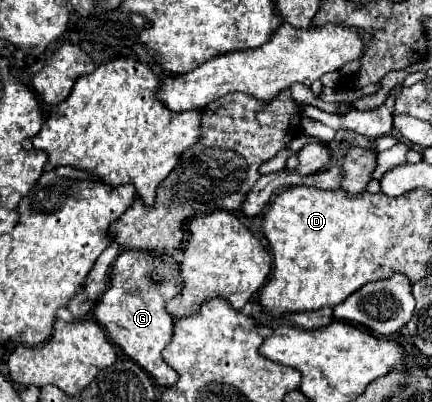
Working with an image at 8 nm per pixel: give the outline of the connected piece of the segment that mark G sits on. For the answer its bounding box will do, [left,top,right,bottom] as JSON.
[95,250,181,386]

